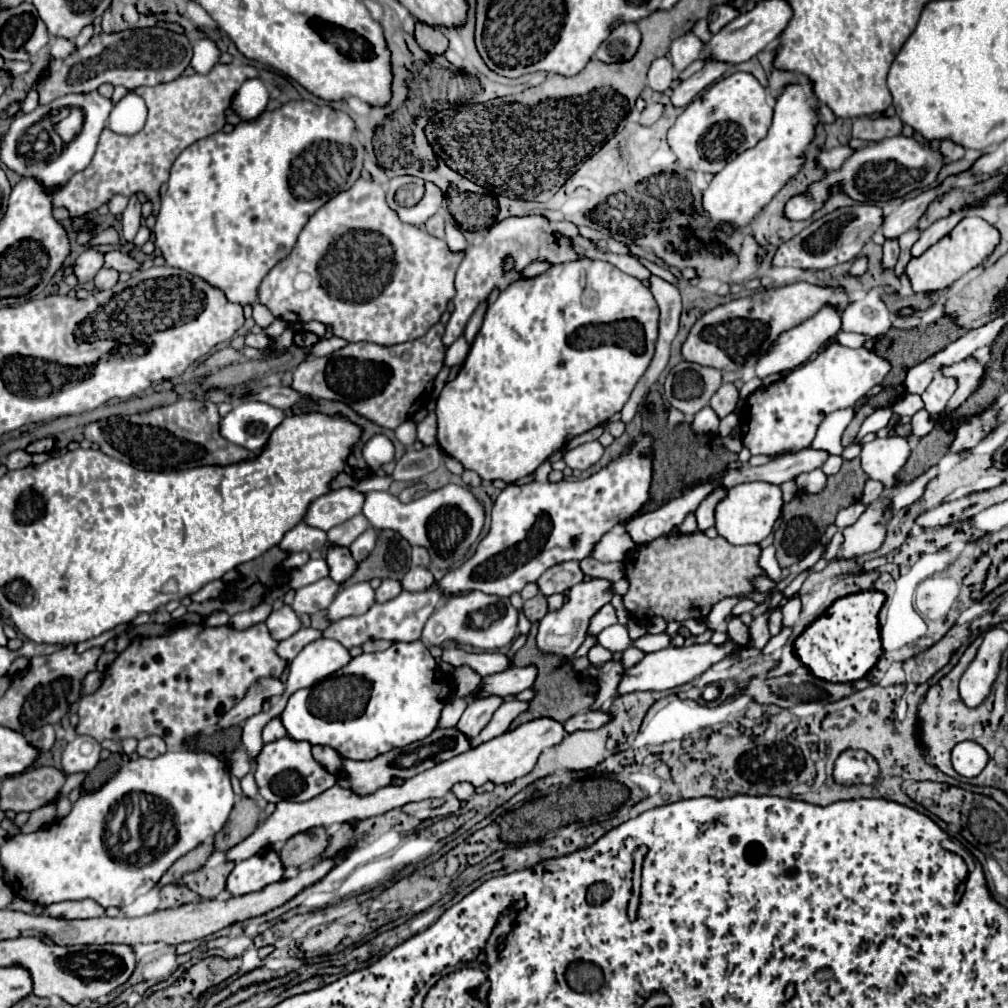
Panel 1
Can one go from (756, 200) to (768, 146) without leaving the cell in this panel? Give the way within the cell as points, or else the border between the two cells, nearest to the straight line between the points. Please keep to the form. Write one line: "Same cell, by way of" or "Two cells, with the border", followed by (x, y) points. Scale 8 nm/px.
Same cell, by way of (769, 174)

